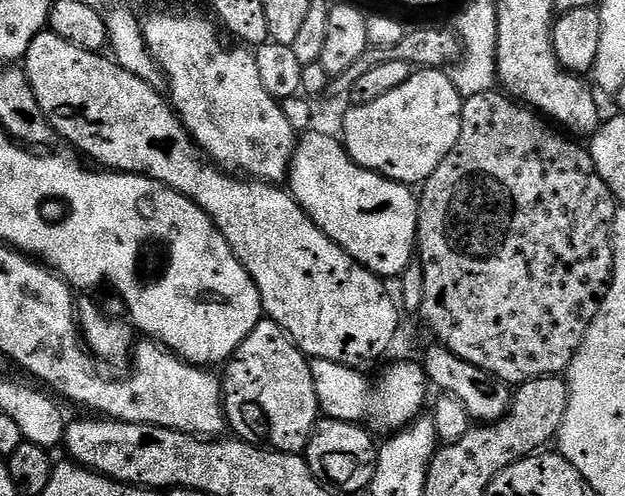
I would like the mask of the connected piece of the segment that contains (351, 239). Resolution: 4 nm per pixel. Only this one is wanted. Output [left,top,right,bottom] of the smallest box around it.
[288,129,418,280]

